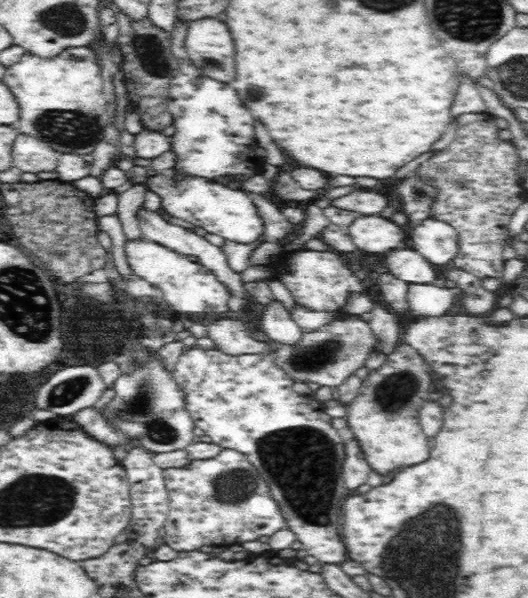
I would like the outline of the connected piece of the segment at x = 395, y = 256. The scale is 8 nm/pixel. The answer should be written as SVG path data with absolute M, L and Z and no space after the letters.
M412 247L392 248L386 253L384 265L387 272L399 278L403 284L428 284L428 282L438 281L436 278L436 268L432 266L418 250Z

